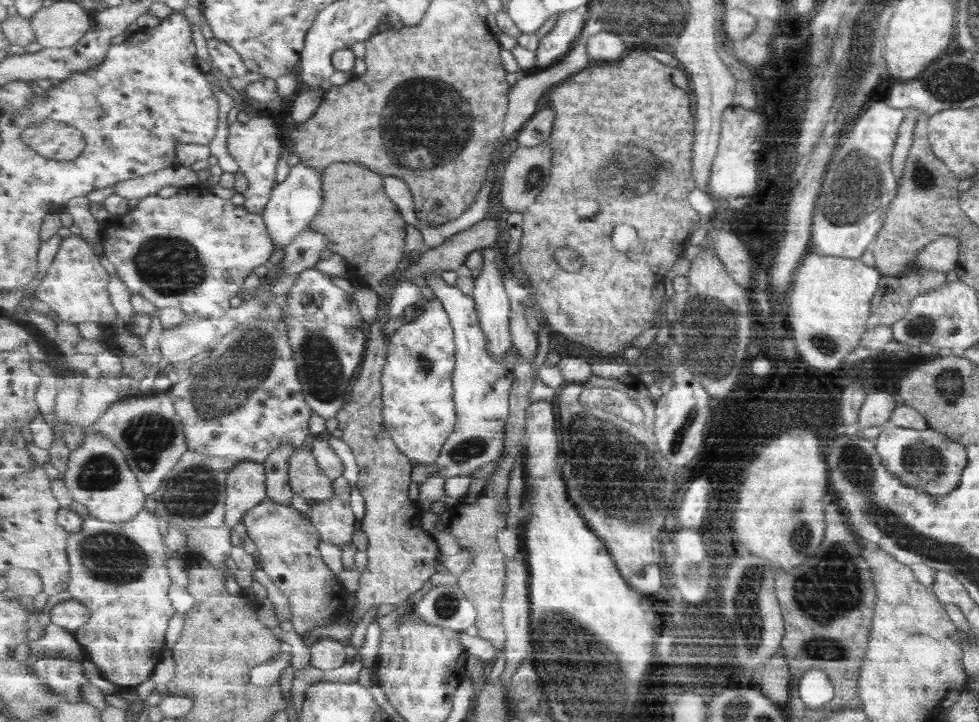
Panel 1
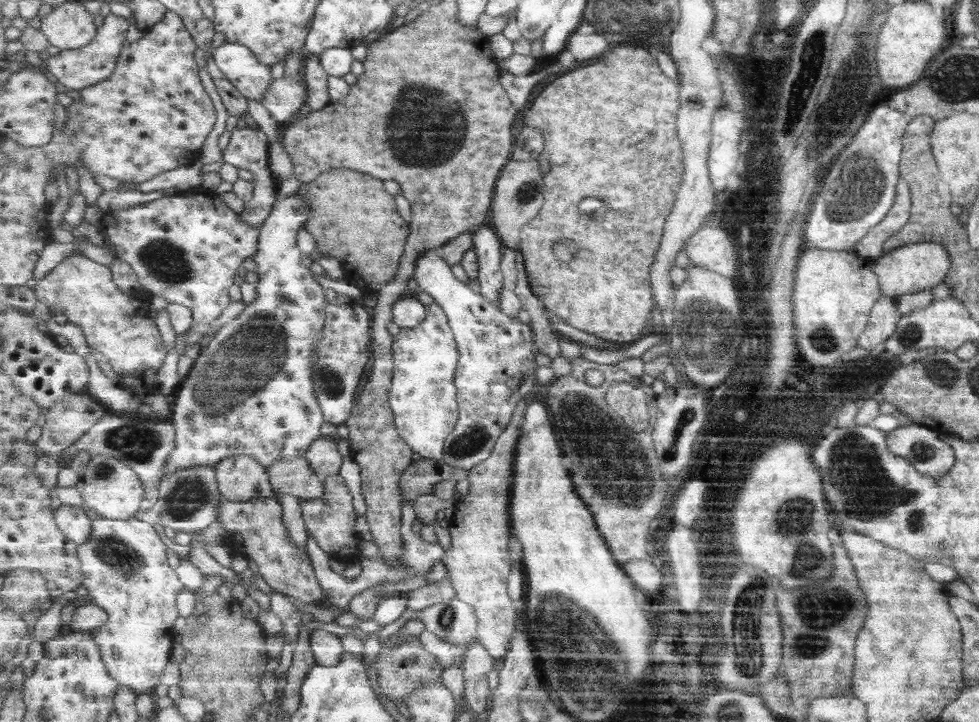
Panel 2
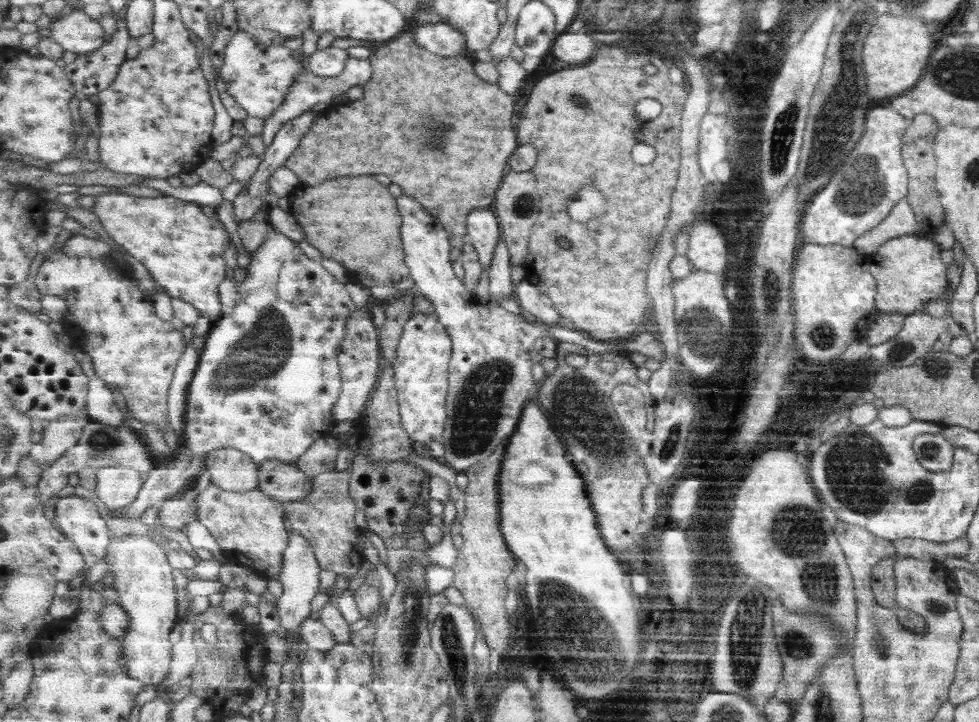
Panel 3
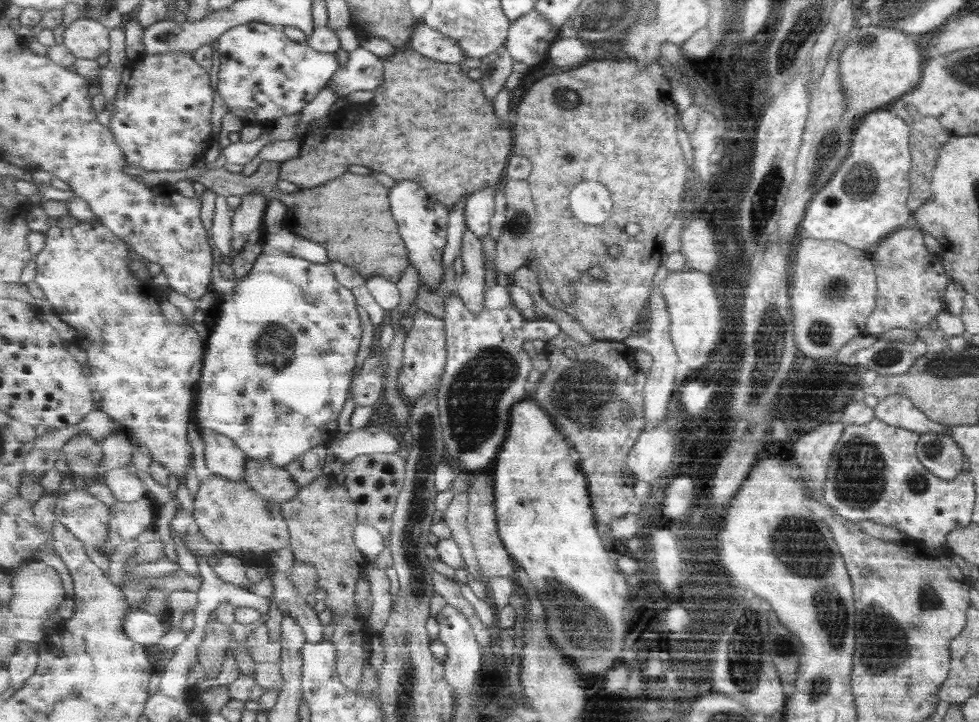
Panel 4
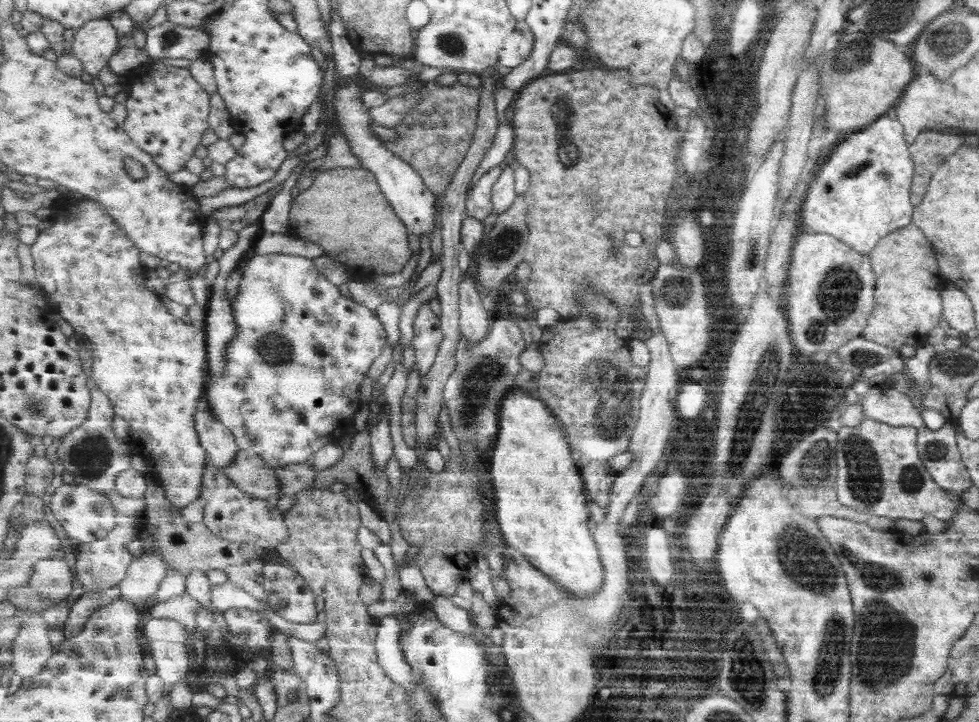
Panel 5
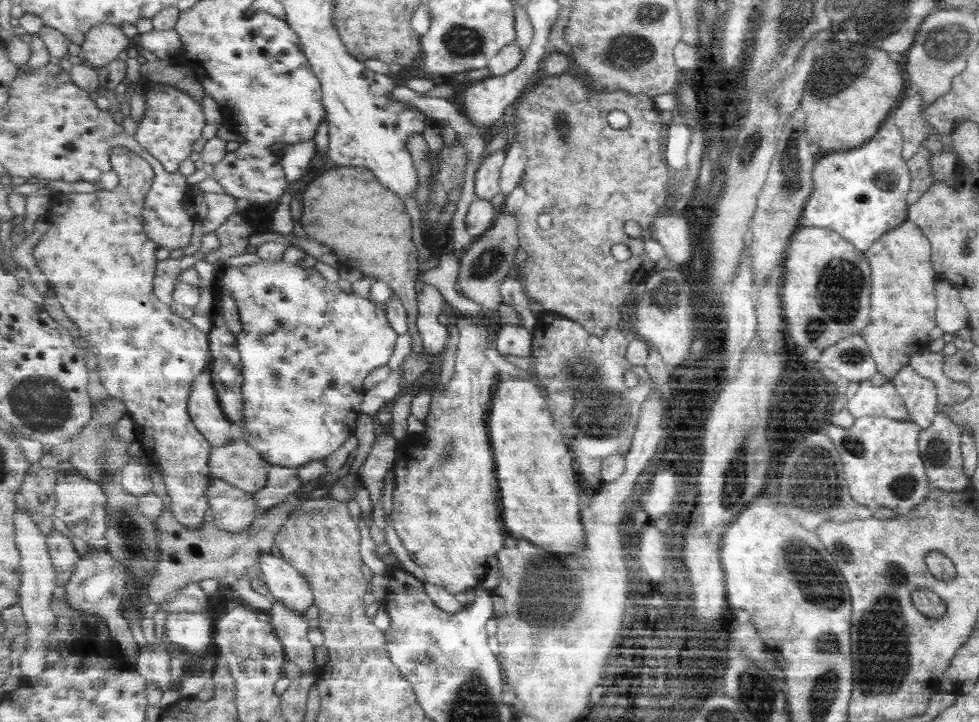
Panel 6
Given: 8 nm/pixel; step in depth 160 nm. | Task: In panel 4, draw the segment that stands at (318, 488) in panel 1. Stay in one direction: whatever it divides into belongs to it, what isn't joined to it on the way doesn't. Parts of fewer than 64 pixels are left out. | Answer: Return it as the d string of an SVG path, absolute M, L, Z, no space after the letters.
M248 459L246 481L265 500L282 503L291 500L300 489L291 473L268 460Z

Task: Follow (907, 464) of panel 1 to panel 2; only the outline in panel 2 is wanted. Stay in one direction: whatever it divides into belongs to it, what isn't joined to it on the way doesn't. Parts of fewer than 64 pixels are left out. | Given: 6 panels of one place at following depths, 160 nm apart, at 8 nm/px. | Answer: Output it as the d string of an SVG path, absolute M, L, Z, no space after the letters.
M918 424L899 425L886 432L885 443L892 455L900 456L926 477L938 479L953 466L953 449L941 441L939 434Z

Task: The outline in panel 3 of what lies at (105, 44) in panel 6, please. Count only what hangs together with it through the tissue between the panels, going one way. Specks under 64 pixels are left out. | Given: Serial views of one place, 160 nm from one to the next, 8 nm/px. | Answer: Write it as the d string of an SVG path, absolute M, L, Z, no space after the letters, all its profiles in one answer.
M83 9L71 11L61 19L52 19L48 30L55 42L76 55L91 54L105 44L102 24Z

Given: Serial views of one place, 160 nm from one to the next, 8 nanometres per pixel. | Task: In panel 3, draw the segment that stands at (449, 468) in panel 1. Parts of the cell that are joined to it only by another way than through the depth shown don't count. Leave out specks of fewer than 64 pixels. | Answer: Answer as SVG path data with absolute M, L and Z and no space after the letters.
M403 193L403 196L399 196L397 198L399 200L399 212L402 214L402 241L404 244L404 248L406 251L406 263L410 267L410 276L415 283L415 290L418 294L427 297L436 308L436 313L439 315L439 320L442 321L444 325L446 325L447 332L450 333L450 337L454 341L454 355L450 360L450 390L447 393L447 412L449 419L446 422L446 431L444 434L444 443L446 444L446 456L442 460L447 465L452 466L456 471L463 473L468 468L474 467L476 464L479 464L481 461L489 458L489 456L493 455L495 449L498 448L500 444L504 442L508 442L508 440L514 435L515 430L518 428L519 419L522 418L521 410L524 410L523 404L529 400L529 394L538 394L537 392L537 384L535 384L534 379L534 366L533 360L531 360L531 354L529 354L529 350L533 350L533 346L536 346L536 343L542 337L547 338L556 338L559 341L575 343L581 346L584 346L591 354L603 354L603 352L613 352L614 354L625 355L628 356L629 353L627 351L621 351L619 347L615 347L613 342L610 344L607 341L601 341L599 339L593 339L585 332L581 330L569 329L559 325L550 325L543 322L527 322L522 315L515 314L513 312L509 312L506 308L503 308L497 301L483 300L481 298L477 298L477 294L475 294L471 289L467 289L467 286L464 282L459 280L457 276L455 276L455 270L453 270L452 264L452 248L451 244L449 244L450 232L447 232L447 229L443 227L443 224L439 224L439 220L435 220L435 216L431 216L429 212L421 204L418 200L415 200L412 196Z

